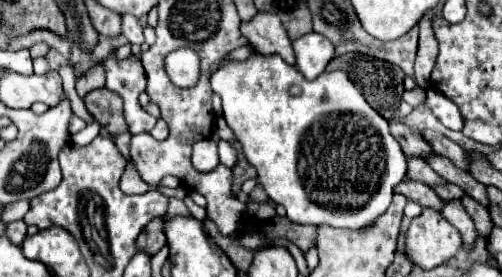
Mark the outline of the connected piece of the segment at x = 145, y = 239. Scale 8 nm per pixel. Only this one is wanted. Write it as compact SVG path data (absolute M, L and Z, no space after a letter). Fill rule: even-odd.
M154 218L152 222L148 222L148 226L144 226L136 240L138 250L146 250L148 254L156 254L164 244L166 244L164 218Z

